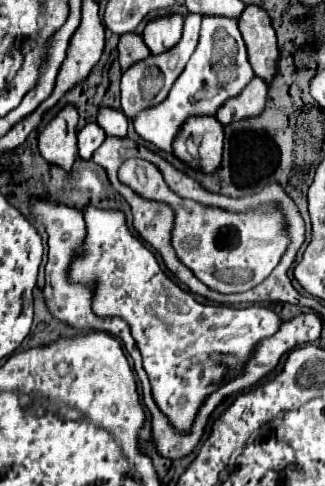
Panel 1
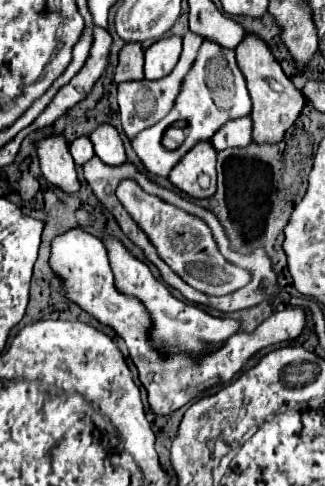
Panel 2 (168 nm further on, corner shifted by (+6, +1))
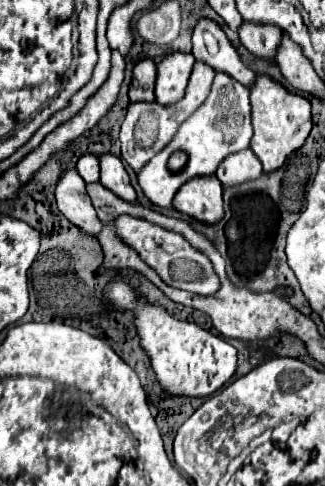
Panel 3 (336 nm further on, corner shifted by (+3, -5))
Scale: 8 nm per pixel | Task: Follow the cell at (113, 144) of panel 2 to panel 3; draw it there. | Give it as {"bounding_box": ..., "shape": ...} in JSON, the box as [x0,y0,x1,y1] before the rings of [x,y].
{"bounding_box":[99,154,137,202],"shape":[[[103,154],[99,158],[101,162],[101,184],[115,192],[115,196],[119,196],[121,200],[127,200],[127,202],[135,202],[137,196],[135,196],[135,190],[131,188],[131,182],[129,182],[129,176],[123,168],[123,162],[113,156],[113,154]]]}

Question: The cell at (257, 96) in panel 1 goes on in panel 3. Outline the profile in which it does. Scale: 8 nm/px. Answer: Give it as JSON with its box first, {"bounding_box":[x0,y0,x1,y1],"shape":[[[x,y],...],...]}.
{"bounding_box":[217,150,263,188],"shape":[[[251,150],[231,154],[223,160],[223,164],[217,170],[217,178],[223,188],[231,188],[235,184],[243,184],[247,180],[259,178],[263,172],[257,156]]]}

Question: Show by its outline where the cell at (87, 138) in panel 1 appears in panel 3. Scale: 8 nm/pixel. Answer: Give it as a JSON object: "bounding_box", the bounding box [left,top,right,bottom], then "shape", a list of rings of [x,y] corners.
{"bounding_box":[77,156,99,184],"shape":[[[81,156],[77,162],[77,172],[87,184],[99,182],[99,158],[97,156]]]}

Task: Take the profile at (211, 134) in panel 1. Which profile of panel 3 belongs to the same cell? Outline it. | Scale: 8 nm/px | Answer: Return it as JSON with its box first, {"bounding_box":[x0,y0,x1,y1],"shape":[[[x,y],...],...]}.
{"bounding_box":[173,176,223,224],"shape":[[[215,176],[195,178],[175,194],[173,208],[197,222],[217,224],[223,218],[223,188]]]}

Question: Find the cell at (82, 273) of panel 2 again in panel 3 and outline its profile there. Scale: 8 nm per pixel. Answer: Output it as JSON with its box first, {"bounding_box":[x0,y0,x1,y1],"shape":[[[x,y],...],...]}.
{"bounding_box":[105,282,237,398],"shape":[[[115,282],[105,290],[113,308],[119,312],[131,310],[135,314],[135,324],[139,328],[141,344],[151,358],[151,366],[155,368],[157,380],[167,392],[175,392],[177,396],[205,398],[217,392],[235,372],[237,366],[237,350],[225,342],[221,336],[203,330],[197,324],[181,322],[169,316],[163,308],[155,304],[147,304],[143,296],[139,296],[125,282]]]}

